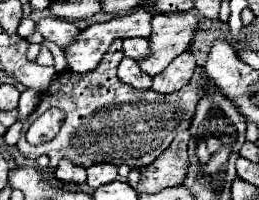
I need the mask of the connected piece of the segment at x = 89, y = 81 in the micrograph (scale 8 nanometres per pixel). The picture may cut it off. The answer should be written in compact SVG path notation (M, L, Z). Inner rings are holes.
M115 39L107 49L101 63L87 75L79 75L73 71L63 71L41 97L41 103L35 111L45 113L51 107L65 111L65 129L57 133L55 139L41 145L29 145L25 139L25 129L31 125L31 117L23 123L19 153L25 159L37 159L39 155L47 155L51 159L49 167L57 167L61 157L69 157L71 161L87 167L91 163L127 163L129 167L143 167L153 163L173 141L173 137L181 129L189 129L191 117L195 113L195 105L203 95L203 89L195 83L189 83L177 93L163 95L153 91L137 91L127 83L117 79L117 65L123 59L123 43Z

